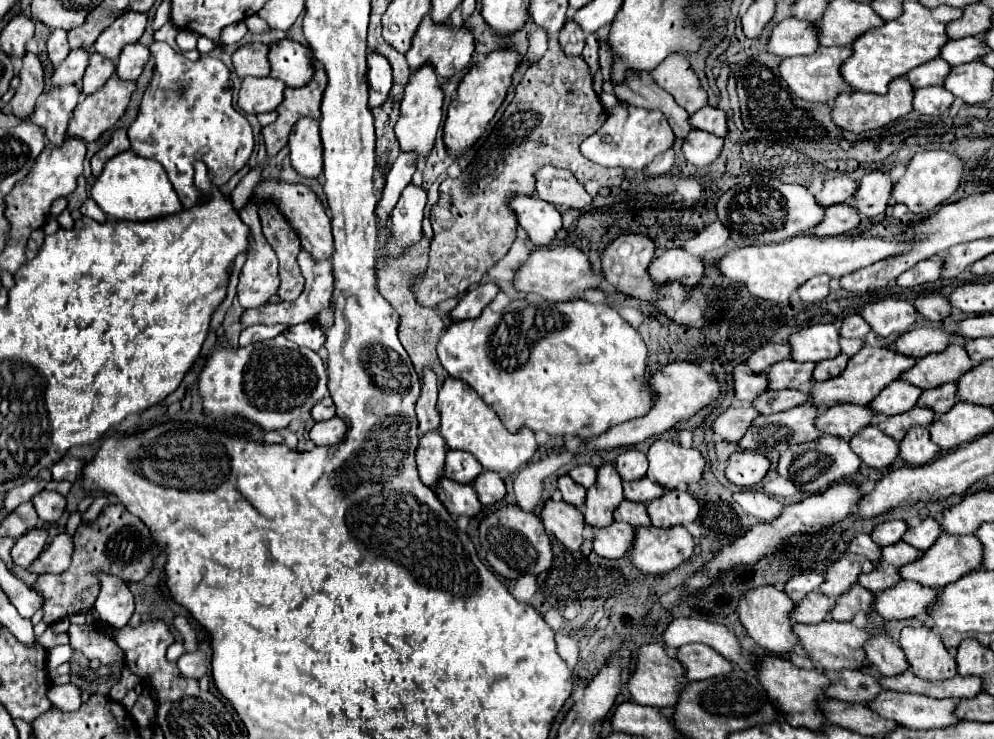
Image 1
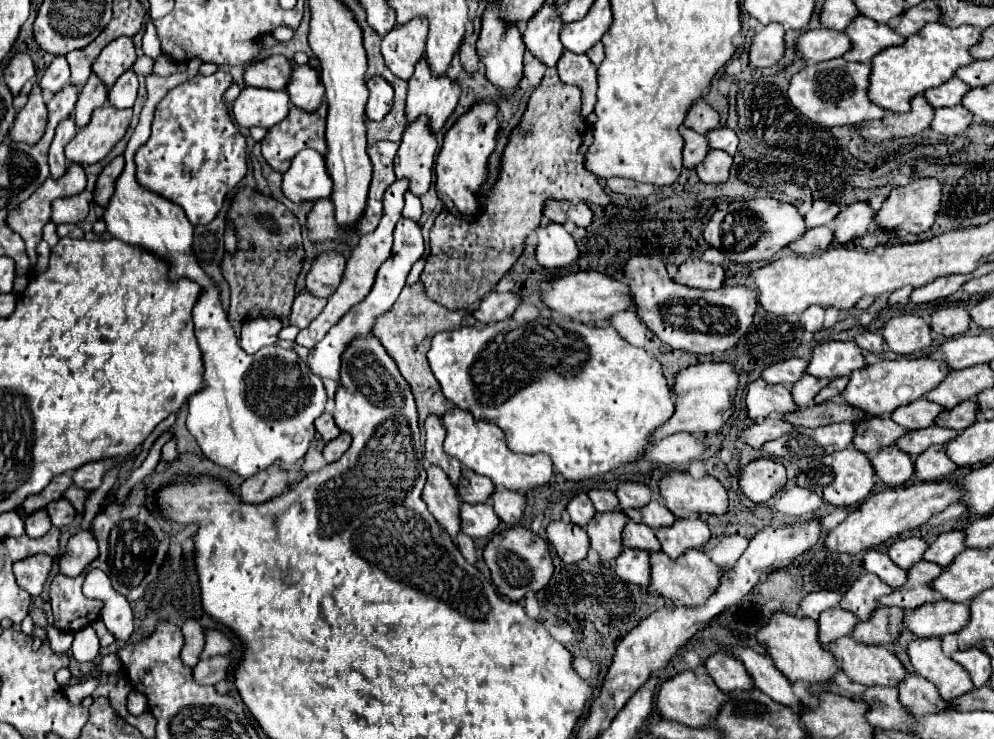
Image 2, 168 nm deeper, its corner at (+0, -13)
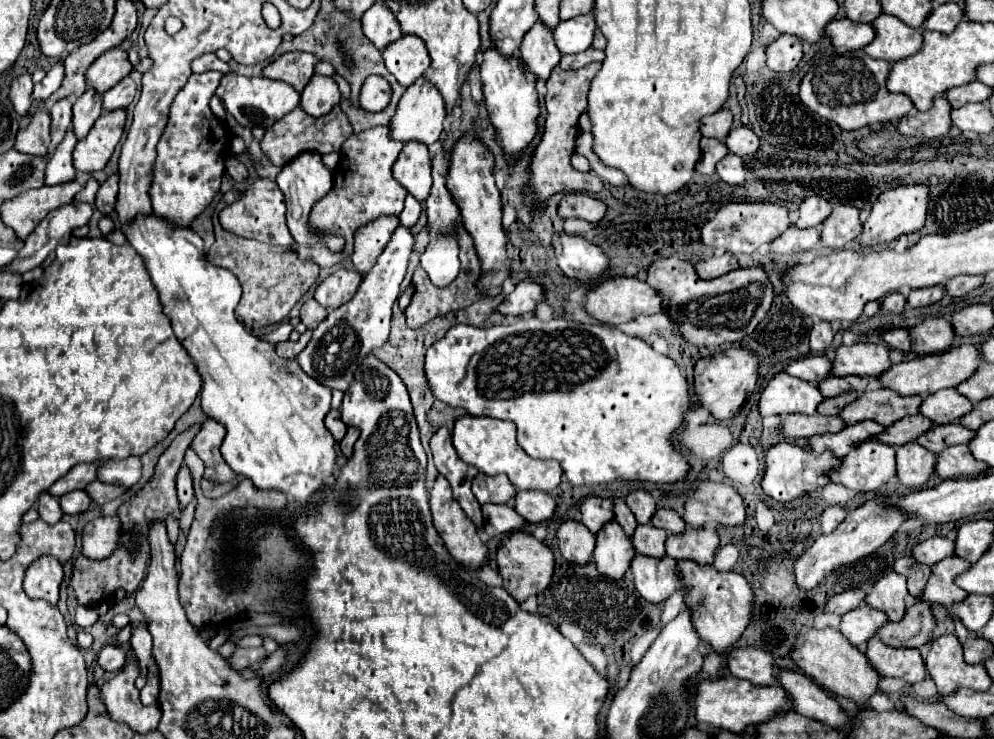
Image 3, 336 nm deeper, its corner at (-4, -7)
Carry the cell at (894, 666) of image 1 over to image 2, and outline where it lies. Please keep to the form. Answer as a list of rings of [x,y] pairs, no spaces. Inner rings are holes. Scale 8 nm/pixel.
[[[906,674],[904,682],[896,688],[900,704],[914,716],[942,712],[946,708],[946,702],[940,698],[934,684],[918,674]]]

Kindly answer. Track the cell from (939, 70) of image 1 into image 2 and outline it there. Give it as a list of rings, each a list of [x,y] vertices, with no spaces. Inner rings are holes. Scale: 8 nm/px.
[[[952,76],[950,82],[944,82],[944,84],[936,86],[936,88],[932,88],[932,90],[926,90],[926,92],[924,92],[924,98],[926,98],[934,108],[938,108],[938,106],[956,106],[956,104],[960,104],[962,96],[964,96],[968,90],[970,90],[968,84],[964,84],[960,78]]]

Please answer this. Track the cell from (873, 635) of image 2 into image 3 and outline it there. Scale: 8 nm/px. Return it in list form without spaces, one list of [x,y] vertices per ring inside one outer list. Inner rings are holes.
[[[916,602],[906,610],[904,620],[888,622],[878,630],[878,638],[894,648],[920,648],[924,646],[932,630],[936,626],[936,618],[928,604]]]

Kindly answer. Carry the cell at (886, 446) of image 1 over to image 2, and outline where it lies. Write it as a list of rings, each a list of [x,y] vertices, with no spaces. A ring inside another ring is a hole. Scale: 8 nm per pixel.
[[[886,446],[884,450],[880,450],[880,454],[870,456],[870,462],[874,466],[876,476],[892,488],[902,486],[914,472],[912,458],[900,452],[896,446]]]

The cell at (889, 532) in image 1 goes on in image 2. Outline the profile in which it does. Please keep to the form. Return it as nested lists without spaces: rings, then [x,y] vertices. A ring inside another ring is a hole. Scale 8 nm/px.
[[[904,538],[904,540],[894,540],[888,546],[888,556],[892,558],[892,562],[896,562],[900,568],[910,568],[912,564],[916,564],[924,550],[926,550],[926,542],[922,538]]]

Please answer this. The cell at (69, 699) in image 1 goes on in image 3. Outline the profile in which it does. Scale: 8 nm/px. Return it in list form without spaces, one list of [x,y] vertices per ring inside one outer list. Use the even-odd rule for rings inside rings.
[[[108,644],[102,648],[100,656],[98,656],[98,664],[106,670],[106,672],[114,672],[120,670],[124,666],[126,660],[126,652],[122,650],[122,646],[118,644]]]

